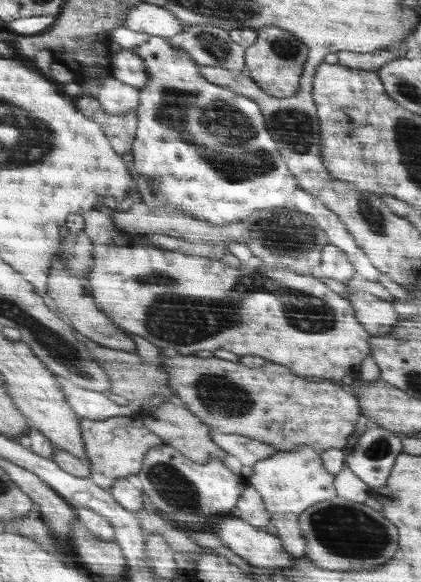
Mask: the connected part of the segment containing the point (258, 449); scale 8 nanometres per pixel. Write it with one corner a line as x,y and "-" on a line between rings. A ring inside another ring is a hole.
213,430
212,440
221,449
225,449
227,453
231,453
233,457
237,457
243,465
252,465
267,456
279,453
277,448
265,444
257,439
245,437
239,434
224,434
217,430

